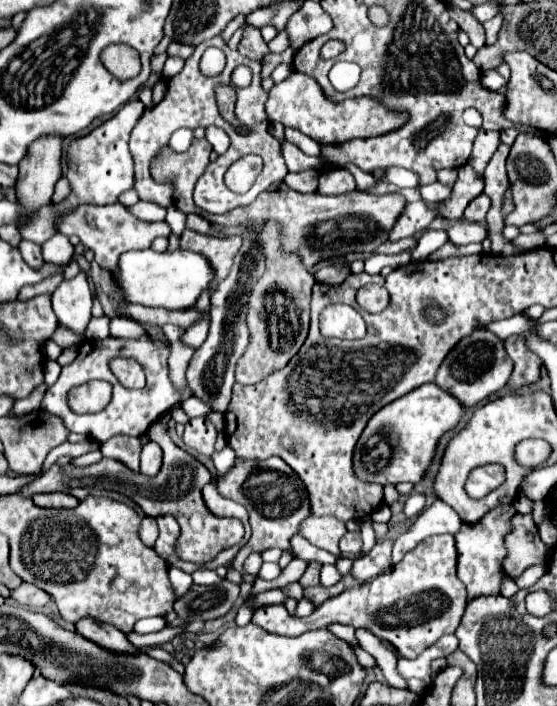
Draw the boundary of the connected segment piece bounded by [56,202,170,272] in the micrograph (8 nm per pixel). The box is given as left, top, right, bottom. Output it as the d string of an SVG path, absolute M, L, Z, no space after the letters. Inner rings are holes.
M120 202L110 204L110 206L92 206L92 204L80 204L72 208L70 212L58 216L56 220L56 232L64 236L78 236L84 246L88 246L96 254L96 262L110 270L116 272L118 268L118 256L128 250L144 250L150 248L152 240L156 236L168 236L170 226L166 222L144 222L134 218L126 206Z

